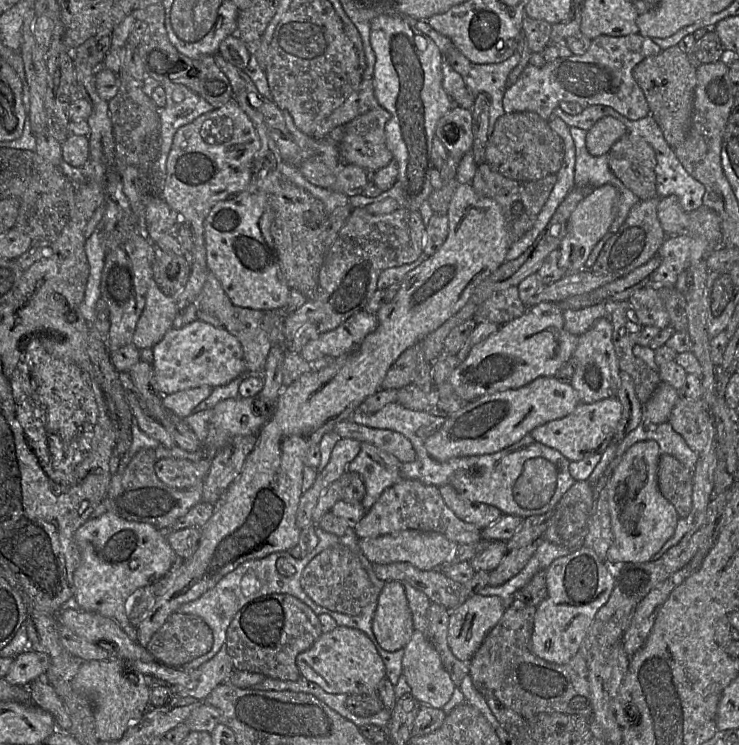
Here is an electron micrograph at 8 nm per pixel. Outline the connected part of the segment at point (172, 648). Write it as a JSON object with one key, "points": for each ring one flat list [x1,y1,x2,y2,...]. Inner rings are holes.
{"points":[[176,611,153,634,146,648,157,662,179,667,206,654,212,645,212,631,202,618]]}

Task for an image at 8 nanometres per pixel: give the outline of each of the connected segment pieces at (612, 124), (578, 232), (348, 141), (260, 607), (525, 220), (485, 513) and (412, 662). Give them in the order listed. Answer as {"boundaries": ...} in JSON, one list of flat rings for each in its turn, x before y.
{"boundaries":[[[602,117,587,130,586,148,592,156,607,154,612,145,627,132,626,126,615,117]],[[605,184,592,190,572,212,567,224,567,233,559,250,558,264,569,273,578,272,585,268,588,257,596,244,607,234,615,215,615,204,618,199,617,189]],[[382,106,361,114,344,125,344,135,337,144,338,152,343,163,354,164,373,173,386,166,393,159,386,144,385,124,391,114]],[[285,593,257,597,242,607,227,628,225,646,236,670,255,672,278,680,295,681,301,677,296,665,299,653,309,649,322,634,319,616,298,598]],[[485,162,478,166,471,184,478,195,491,198,501,206,508,234,514,243,533,226,556,181,555,174,536,181,517,181,503,176]],[[442,485,438,489,445,504,458,518,472,523,481,529,493,524,503,514,495,506,467,499,459,494,451,485]],[[416,630,403,649,402,674,411,688,412,696,422,705,443,709,443,706,450,700,456,686,443,666,438,652,425,634]]]}

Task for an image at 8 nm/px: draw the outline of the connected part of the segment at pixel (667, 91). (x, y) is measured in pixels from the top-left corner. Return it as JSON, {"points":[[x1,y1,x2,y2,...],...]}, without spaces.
{"points":[[676,45,657,55,646,57,633,69,633,76,649,105,650,115,660,127,667,144,673,149,685,140,690,128,696,67,689,55]]}

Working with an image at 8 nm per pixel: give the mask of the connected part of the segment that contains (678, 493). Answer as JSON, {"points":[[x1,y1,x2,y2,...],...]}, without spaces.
{"points":[[661,455,658,464,658,487,665,499,676,509,681,518,686,518,693,509,694,473,672,455]]}

